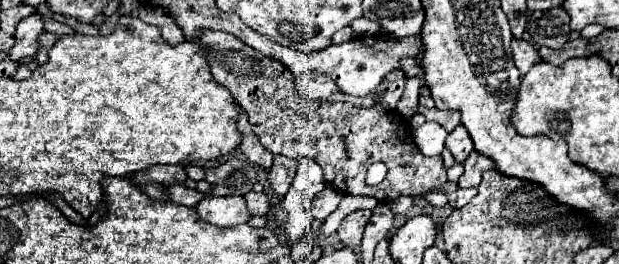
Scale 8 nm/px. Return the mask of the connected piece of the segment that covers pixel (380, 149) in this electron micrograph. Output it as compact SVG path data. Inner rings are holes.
M206 31L198 39L208 47L212 75L248 113L252 131L260 143L274 155L294 159L314 159L324 171L324 179L348 195L374 197L378 203L392 203L400 195L418 195L440 189L446 183L442 157L426 157L414 143L406 119L388 109L364 109L348 103L318 103L296 89L294 75L280 61L248 47L238 37L224 31ZM292 97L296 97L292 101ZM382 161L388 167L384 181L376 187L366 183L366 171L372 163Z

